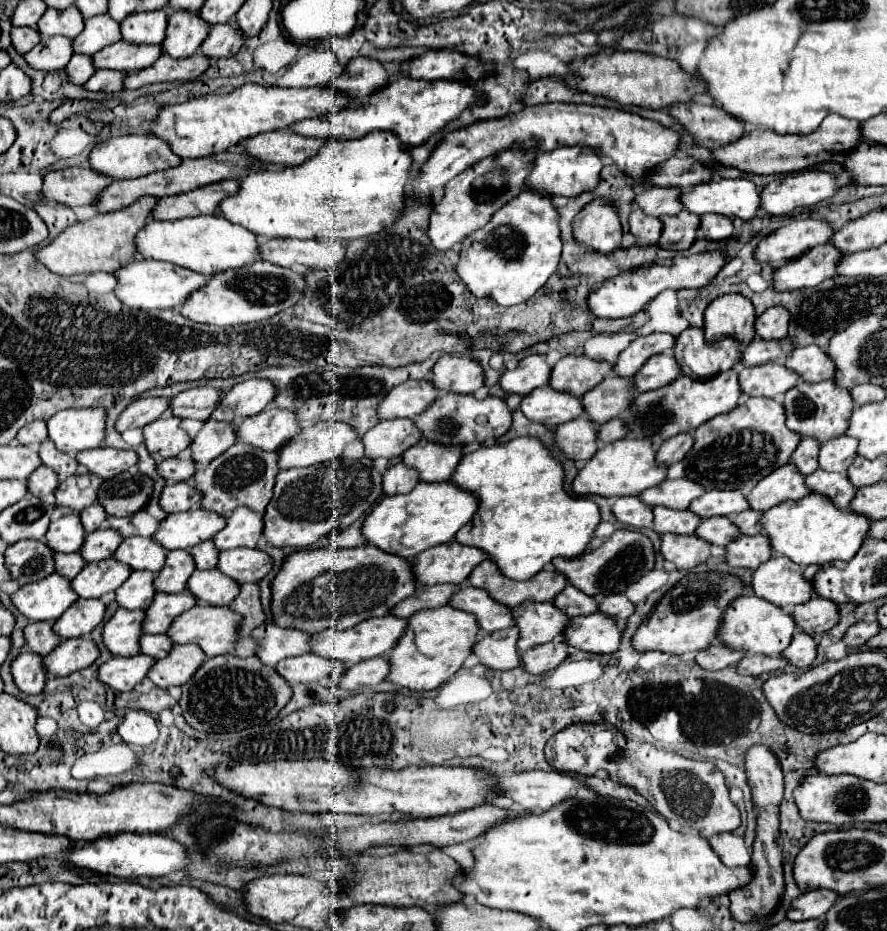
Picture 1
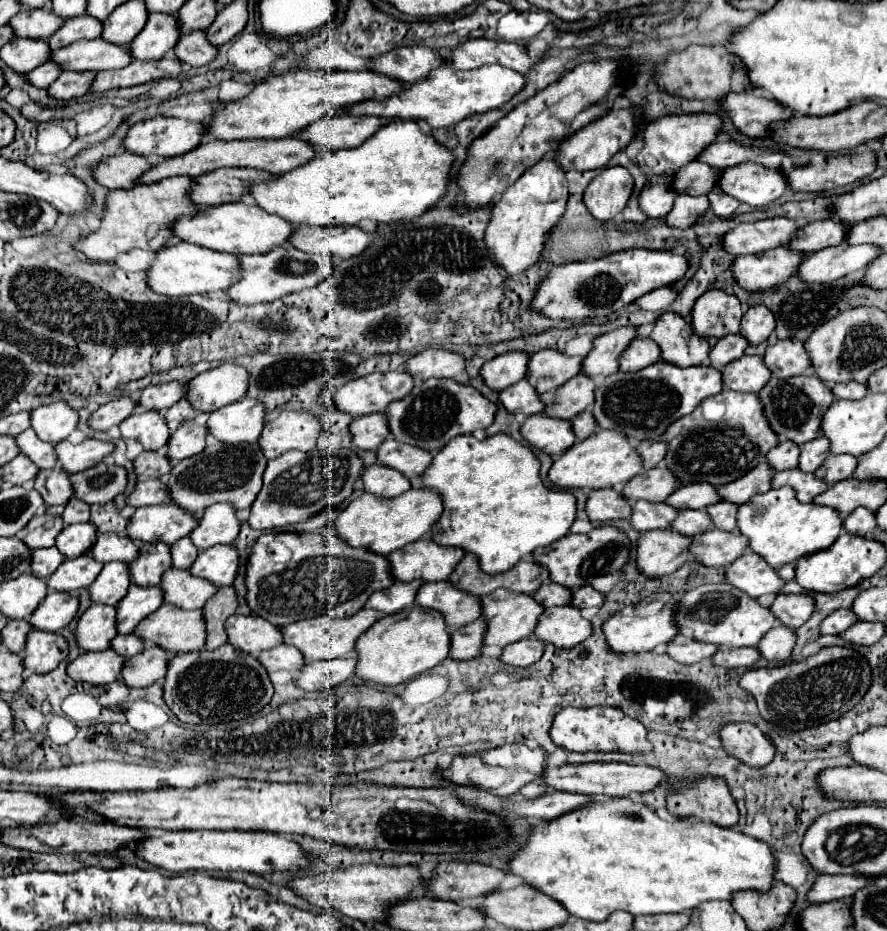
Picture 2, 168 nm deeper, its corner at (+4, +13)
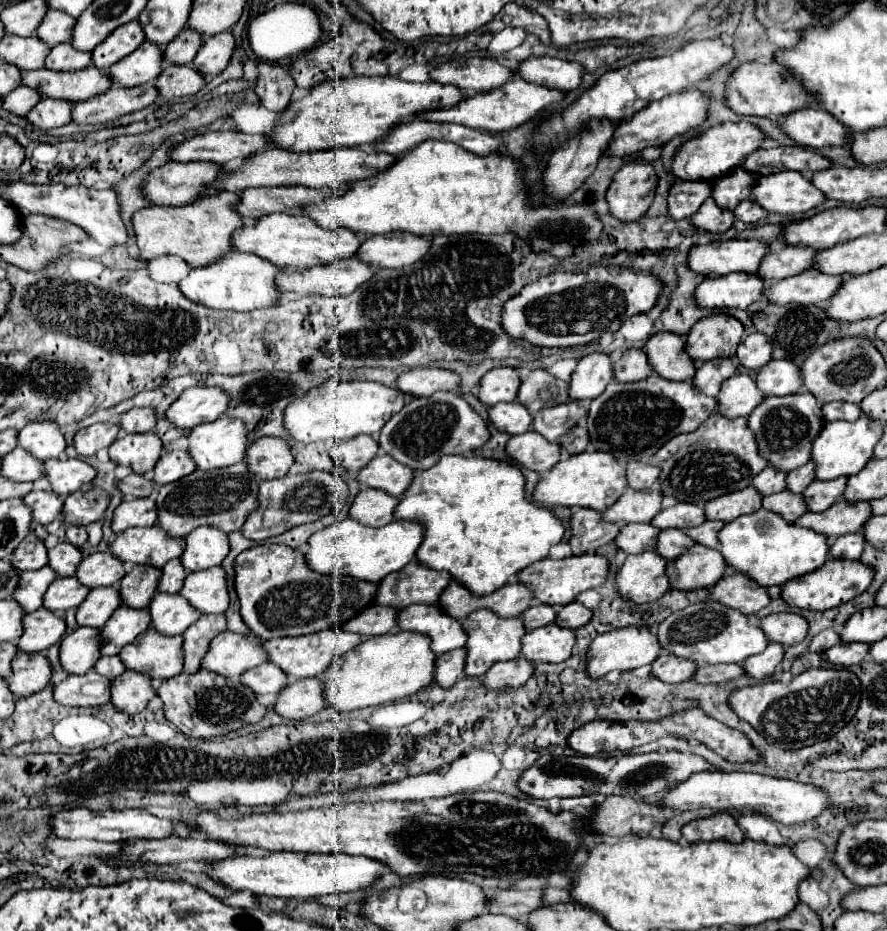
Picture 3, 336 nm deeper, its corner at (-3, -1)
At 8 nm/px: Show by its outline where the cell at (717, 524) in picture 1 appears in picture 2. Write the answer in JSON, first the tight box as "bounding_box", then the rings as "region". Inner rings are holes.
{"bounding_box":[672,511,712,537],"region":[[[678,511],[676,521],[672,521],[672,531],[692,537],[696,533],[704,533],[712,529],[712,521],[706,511]]]}

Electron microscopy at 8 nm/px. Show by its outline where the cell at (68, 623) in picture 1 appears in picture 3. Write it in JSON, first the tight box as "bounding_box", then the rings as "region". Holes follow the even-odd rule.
{"bounding_box":[17,607,67,653],"region":[[[45,607],[29,613],[27,619],[23,621],[23,625],[25,625],[25,633],[17,645],[25,653],[49,649],[51,645],[59,643],[67,631],[65,619]]]}

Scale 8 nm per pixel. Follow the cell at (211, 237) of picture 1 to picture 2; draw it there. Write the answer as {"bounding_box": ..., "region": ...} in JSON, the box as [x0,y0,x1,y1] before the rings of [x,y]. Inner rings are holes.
{"bounding_box":[174,203,298,255],"region":[[[228,203],[228,205],[218,205],[200,211],[196,217],[182,217],[174,225],[176,237],[194,245],[204,245],[208,249],[216,251],[226,251],[226,253],[236,253],[236,255],[252,255],[252,253],[268,253],[272,247],[282,247],[288,243],[288,239],[298,231],[296,225],[290,221],[284,221],[282,217],[270,215],[258,205],[250,203]]]}

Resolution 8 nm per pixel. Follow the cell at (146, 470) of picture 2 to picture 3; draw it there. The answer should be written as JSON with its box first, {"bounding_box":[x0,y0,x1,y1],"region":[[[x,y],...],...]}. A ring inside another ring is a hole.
{"bounding_box":[119,473,155,497],"region":[[[133,473],[119,481],[119,489],[125,493],[125,497],[149,497],[155,491],[155,483],[149,475]]]}

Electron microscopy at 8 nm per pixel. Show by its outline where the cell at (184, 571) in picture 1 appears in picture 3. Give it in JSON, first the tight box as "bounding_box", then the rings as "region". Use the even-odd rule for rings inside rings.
{"bounding_box":[121,565,161,609],"region":[[[133,565],[133,569],[121,579],[123,605],[133,609],[147,609],[153,595],[159,589],[161,569],[149,565]]]}

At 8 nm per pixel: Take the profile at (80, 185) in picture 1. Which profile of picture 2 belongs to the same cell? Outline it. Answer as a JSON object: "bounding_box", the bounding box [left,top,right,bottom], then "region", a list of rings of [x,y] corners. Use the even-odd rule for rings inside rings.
{"bounding_box":[94,153,152,189],"region":[[[122,153],[96,165],[94,175],[98,183],[102,183],[108,189],[132,189],[140,185],[140,177],[150,167],[152,163],[146,157],[134,153]]]}

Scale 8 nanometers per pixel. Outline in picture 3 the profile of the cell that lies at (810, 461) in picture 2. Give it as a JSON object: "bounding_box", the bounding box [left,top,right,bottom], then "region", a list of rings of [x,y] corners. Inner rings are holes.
{"bounding_box":[787,461,817,493],"region":[[[809,461],[803,467],[787,473],[787,489],[795,491],[795,493],[803,493],[805,487],[811,481],[815,481],[815,469],[817,469],[817,465],[813,461]]]}

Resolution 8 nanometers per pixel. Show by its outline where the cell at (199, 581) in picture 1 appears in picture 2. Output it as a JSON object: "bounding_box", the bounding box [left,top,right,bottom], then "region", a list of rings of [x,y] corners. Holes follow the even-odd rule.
{"bounding_box":[160,569,216,609],"region":[[[168,569],[160,581],[164,603],[174,605],[178,609],[200,609],[208,597],[216,593],[216,587],[200,577],[192,577],[184,569]]]}

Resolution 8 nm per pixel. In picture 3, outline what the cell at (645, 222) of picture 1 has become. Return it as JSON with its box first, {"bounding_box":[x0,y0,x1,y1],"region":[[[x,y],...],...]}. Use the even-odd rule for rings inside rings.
{"bounding_box":[667,181,711,221],"region":[[[675,181],[667,195],[667,213],[675,221],[689,219],[709,195],[711,195],[709,181],[695,181],[695,183]]]}

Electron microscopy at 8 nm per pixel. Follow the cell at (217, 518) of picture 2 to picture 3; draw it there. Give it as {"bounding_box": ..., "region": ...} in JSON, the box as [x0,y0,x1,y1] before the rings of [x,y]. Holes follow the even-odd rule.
{"bounding_box":[181,525,231,571],"region":[[[203,525],[187,535],[187,547],[181,555],[181,563],[189,571],[201,571],[221,565],[231,549],[229,535],[217,527]]]}

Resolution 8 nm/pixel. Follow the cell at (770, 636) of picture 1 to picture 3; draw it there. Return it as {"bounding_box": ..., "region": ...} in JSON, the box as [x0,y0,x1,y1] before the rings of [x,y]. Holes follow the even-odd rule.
{"bounding_box":[659,601,769,663],"region":[[[701,601],[661,621],[659,643],[669,653],[695,663],[741,663],[743,659],[761,653],[769,645],[769,639],[763,629],[751,625],[741,611],[725,607],[719,601]]]}

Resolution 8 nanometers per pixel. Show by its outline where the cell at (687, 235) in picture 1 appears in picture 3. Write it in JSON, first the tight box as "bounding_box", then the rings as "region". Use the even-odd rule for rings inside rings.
{"bounding_box":[689,199,733,233],"region":[[[707,199],[695,215],[689,217],[691,225],[709,233],[725,233],[733,225],[733,215],[729,209],[721,209],[713,199]]]}

